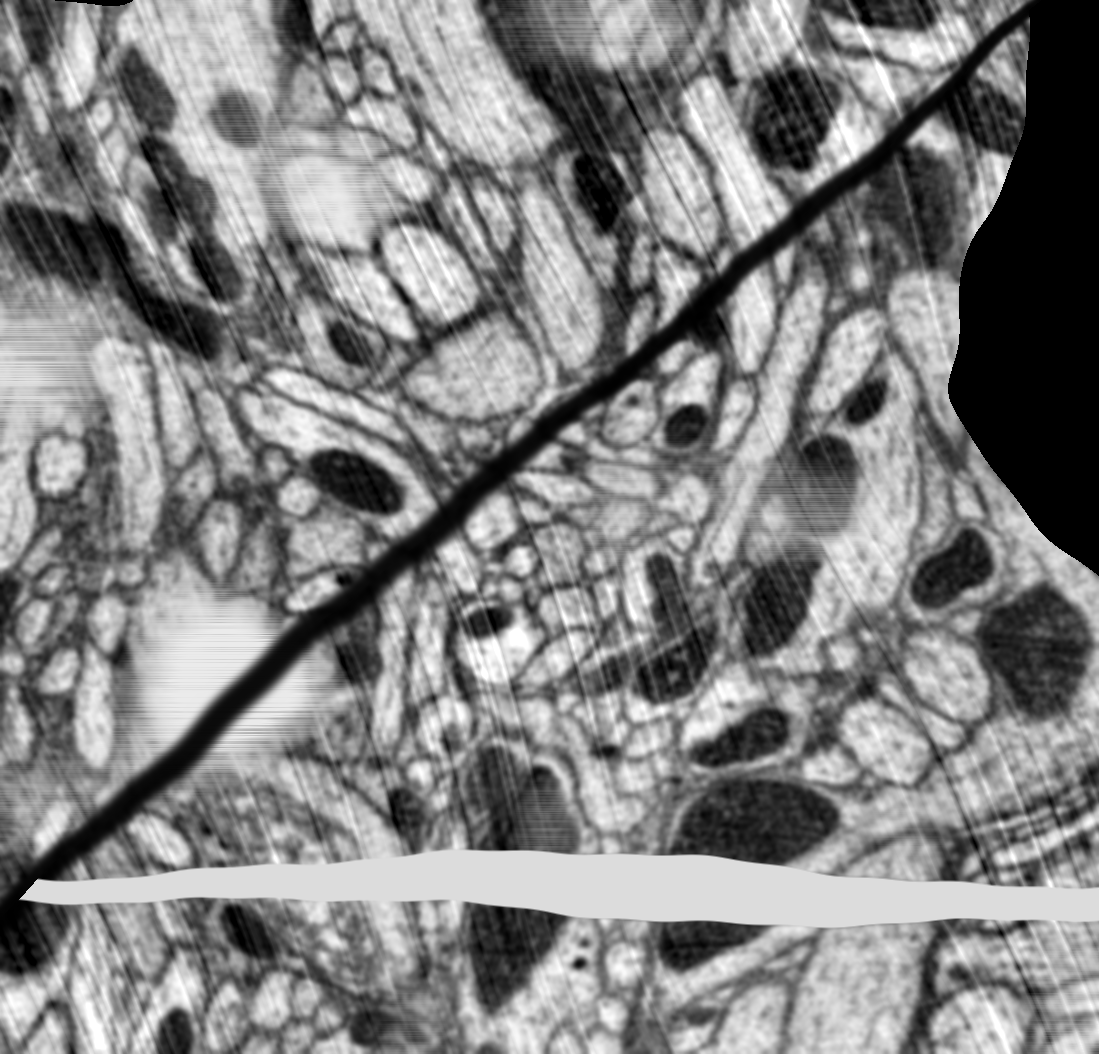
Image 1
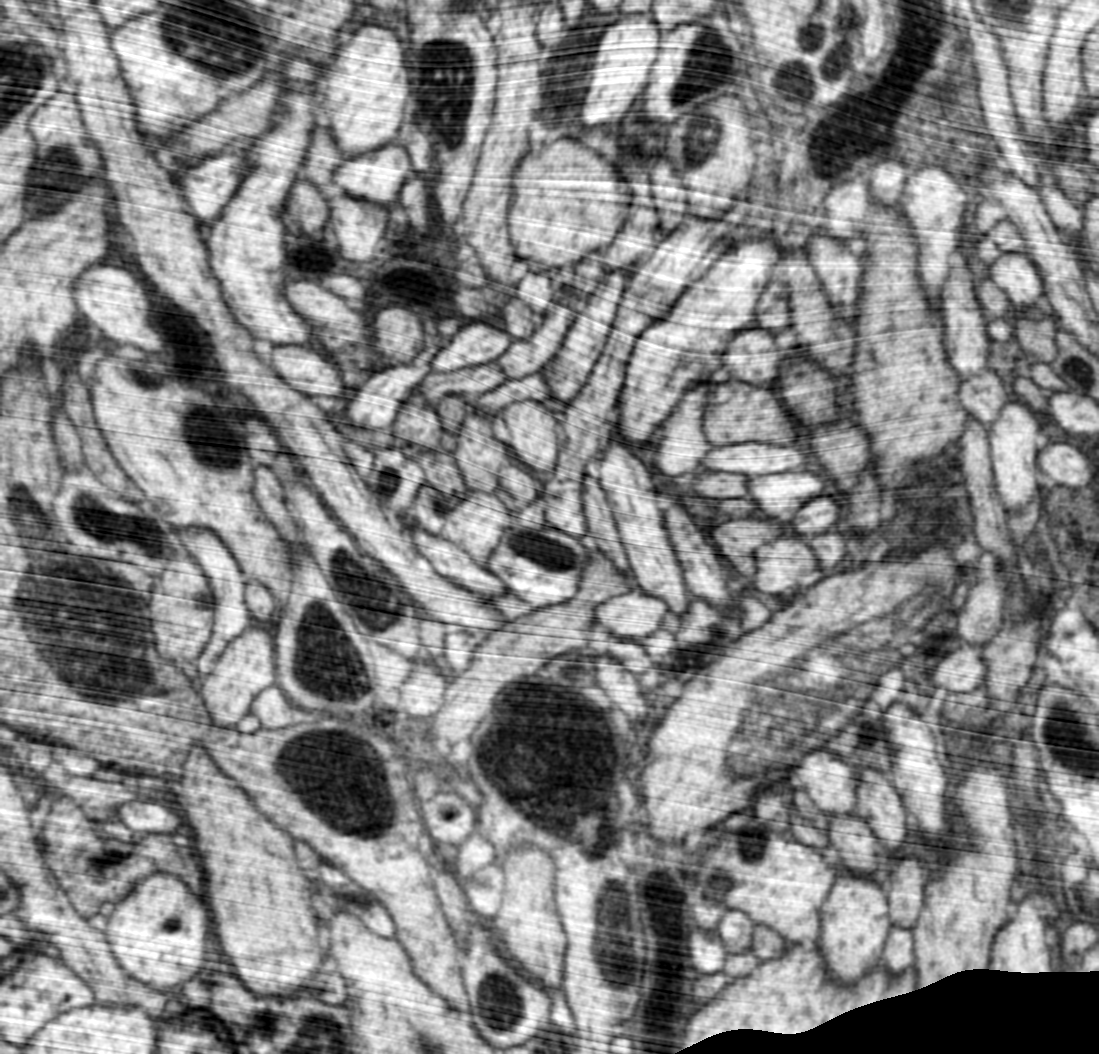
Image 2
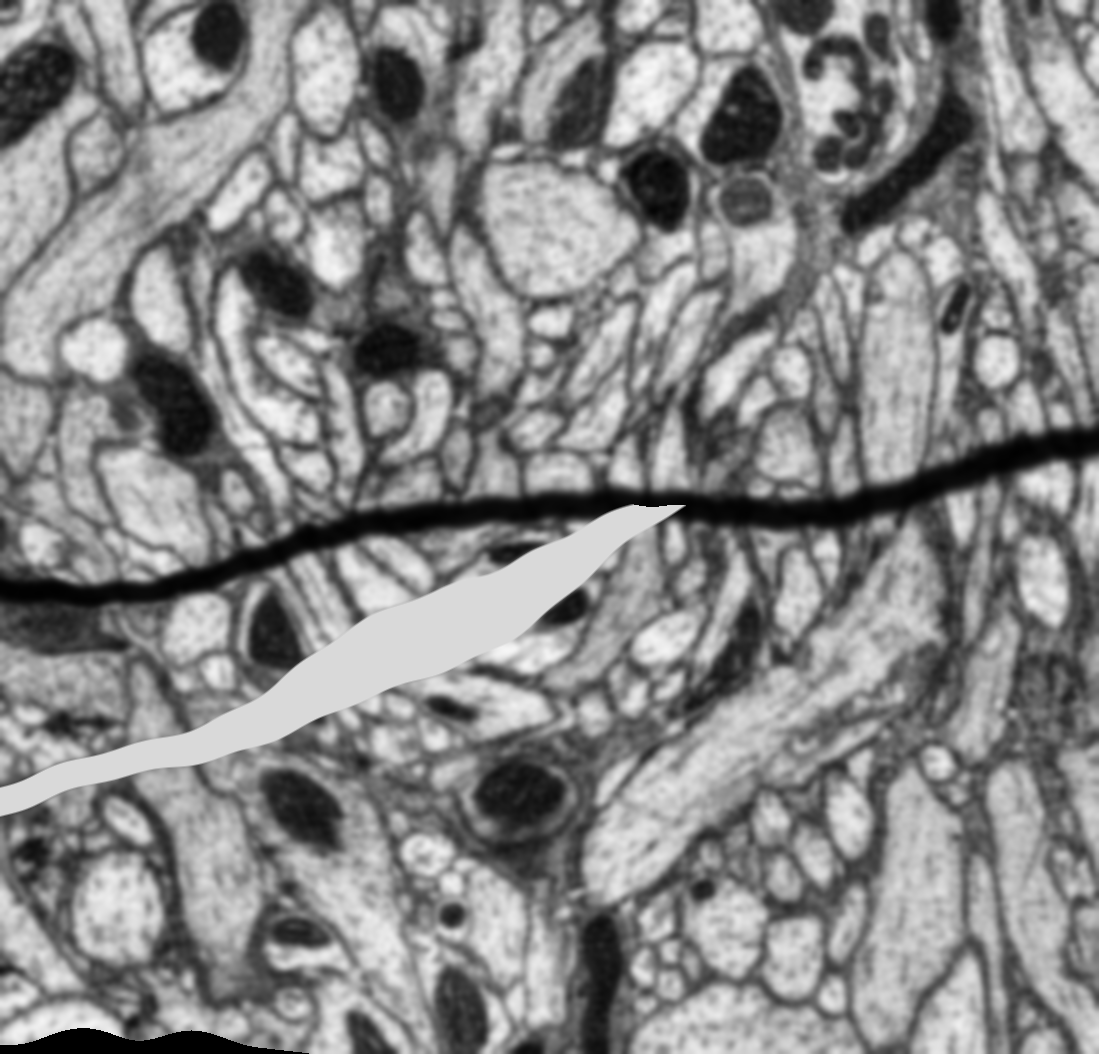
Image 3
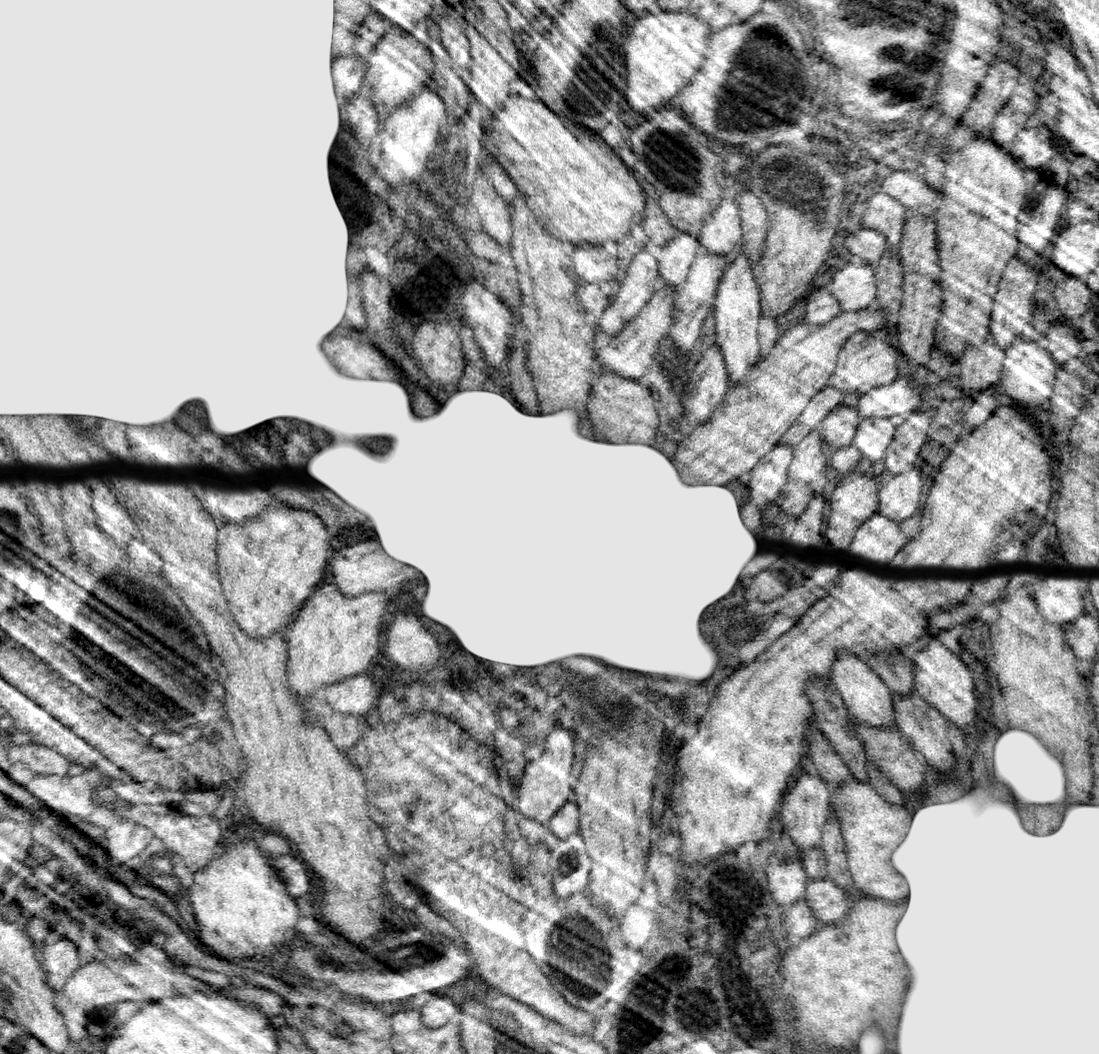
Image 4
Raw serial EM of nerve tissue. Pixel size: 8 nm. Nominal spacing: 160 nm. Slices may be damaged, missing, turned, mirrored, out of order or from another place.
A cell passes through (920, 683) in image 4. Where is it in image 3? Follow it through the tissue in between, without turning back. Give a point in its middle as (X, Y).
(850, 816)

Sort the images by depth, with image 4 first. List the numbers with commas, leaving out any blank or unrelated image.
4, 3, 2, 1

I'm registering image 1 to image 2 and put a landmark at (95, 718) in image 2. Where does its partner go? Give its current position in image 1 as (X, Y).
(1053, 748)

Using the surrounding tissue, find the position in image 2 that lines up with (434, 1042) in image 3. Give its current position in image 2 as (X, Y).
(475, 1004)

